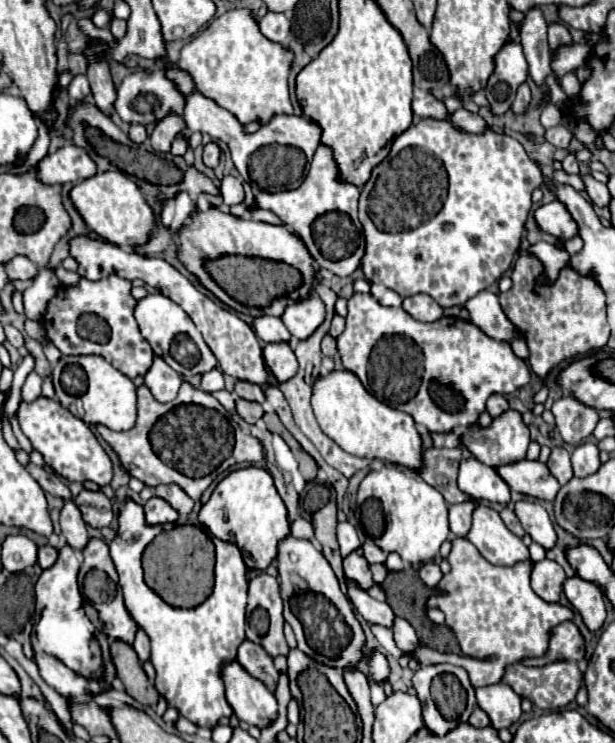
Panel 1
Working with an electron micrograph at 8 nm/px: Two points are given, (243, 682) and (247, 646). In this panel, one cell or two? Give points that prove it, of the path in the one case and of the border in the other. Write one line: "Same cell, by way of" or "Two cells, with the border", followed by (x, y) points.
Two cells, with the border (236, 660), (252, 677), (262, 681), (268, 688), (268, 691), (275, 694)

